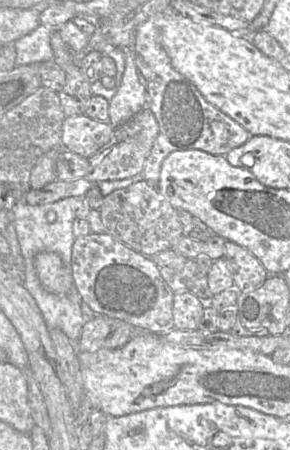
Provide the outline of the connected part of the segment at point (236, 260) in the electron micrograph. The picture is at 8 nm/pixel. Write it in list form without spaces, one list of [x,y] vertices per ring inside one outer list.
[[[226,241],[224,259],[232,272],[234,288],[239,293],[255,290],[269,277],[269,273],[254,254],[231,241]]]

